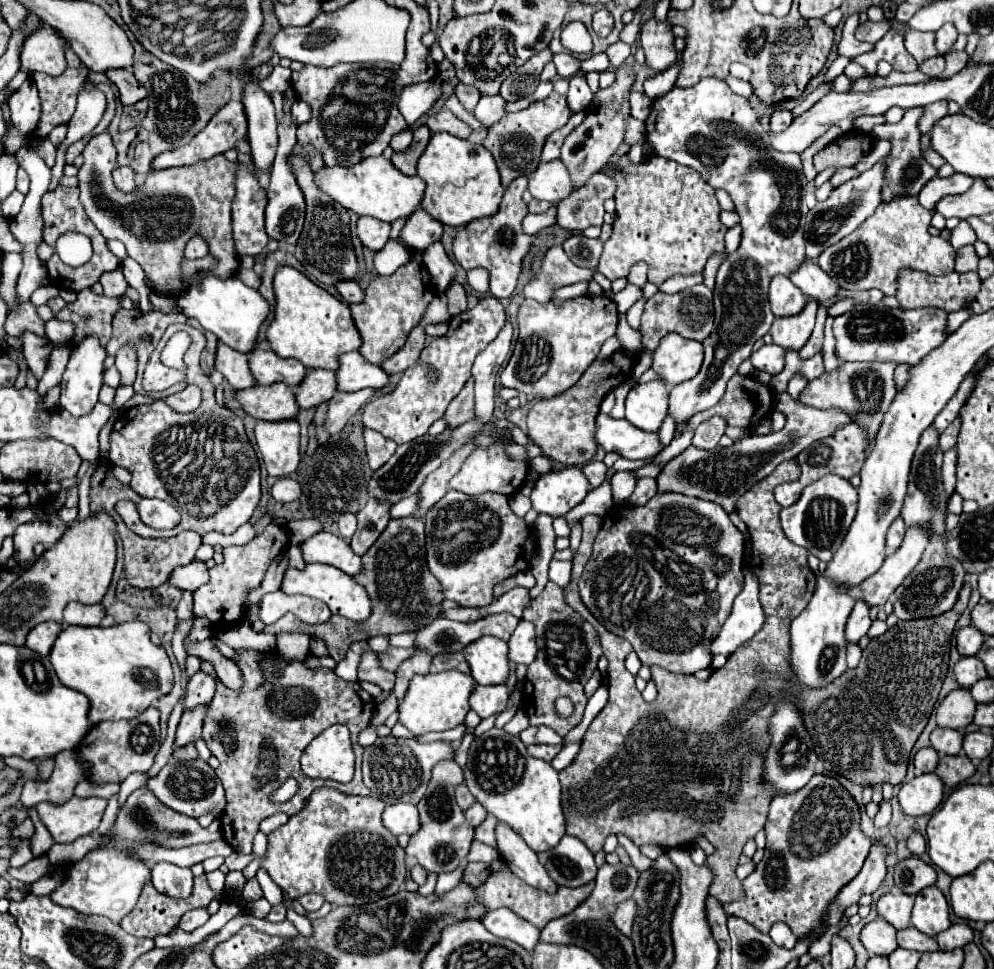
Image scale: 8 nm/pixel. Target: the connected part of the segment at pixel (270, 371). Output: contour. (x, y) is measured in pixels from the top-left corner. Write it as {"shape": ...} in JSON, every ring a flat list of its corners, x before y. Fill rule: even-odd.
{"shape":[[260,348,250,352,250,370,256,382,262,386,270,386,274,382,298,386,306,376,306,368,298,360,286,360,276,356,272,350,264,352]]}

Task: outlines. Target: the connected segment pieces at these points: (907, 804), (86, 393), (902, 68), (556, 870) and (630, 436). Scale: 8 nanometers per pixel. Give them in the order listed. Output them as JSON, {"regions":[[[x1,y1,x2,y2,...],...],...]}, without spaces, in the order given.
{"regions":[[[922,774,904,782,898,790,898,802,908,816,932,814,944,798,944,784,936,774]],[[90,334,86,336,82,342,78,342,72,348,72,356,70,362,66,366,66,372,62,376,62,394,60,394,60,406,64,410,68,410,72,416,84,416,88,414,96,402,98,402,98,392,102,386,102,374,104,374,104,360,106,360,106,350,104,346,100,346,98,336]],[[890,30,880,42,876,42,872,52,852,58,852,62,864,66,870,76,876,74,878,60,890,62,892,68,898,70,898,72,912,72,912,70,918,68,916,60,904,48,904,30]],[[568,834,560,840,556,848,540,852,538,858,548,870,550,878,568,888,578,888,592,882,598,872,592,852,578,838]],[[598,414,594,440,606,452,618,452,628,460,648,458,660,450,658,434,638,430,628,420,616,420,608,414]]]}

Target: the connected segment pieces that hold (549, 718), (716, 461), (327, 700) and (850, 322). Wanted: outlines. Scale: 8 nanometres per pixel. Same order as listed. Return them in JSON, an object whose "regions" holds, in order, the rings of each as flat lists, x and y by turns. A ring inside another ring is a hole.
{"regions":[[[548,582,538,598,528,602,524,608,524,620,536,624,538,654,536,660,528,666,528,674,522,690,522,710,530,718,530,726,548,726,560,736,566,736,574,726,582,722,582,714,588,698,584,696,584,684,596,670,596,662,602,656,602,646,596,630,588,624,578,612,574,612,562,594,562,588,554,582],[568,696,574,702,574,714,562,718,556,714,556,698]],[[786,392,774,394,774,406,780,408,780,412,786,412,786,418,788,418,786,426,780,432,772,432,764,436,750,434,730,448,718,446,714,450,698,450,690,446,678,458,666,464,666,468,658,476,658,492,680,492,686,496,710,500,720,504,728,514,732,514,734,502,756,482,766,478,780,462,796,458,812,442,828,438,830,434,834,434,834,430,840,430,842,426,854,422,848,414,842,414,842,410,810,408,792,400,790,394]],[[236,650,236,656,232,660,242,672,242,690,226,688,218,680,210,662,200,664,200,670,216,680,216,694,204,716,202,738,206,740,210,752,220,760,216,774,226,790,226,808,220,820,222,838,230,842,236,852,250,854,252,840,260,822,276,812,284,812,288,816,298,814,314,788,327,786,344,794,370,796,370,788,364,786,362,779,364,748,358,746,358,734,362,728,366,728,366,722,370,722,370,714,374,714,374,700,366,696,366,692,362,700,360,686,352,682,342,682,342,678,338,678,334,670,312,670,304,660,286,660,280,652,274,650],[264,658,276,658,280,670,274,678,256,684,258,672,262,670,260,660],[332,724,344,724,352,732,352,744,356,752,356,774,352,782,347,784,308,778,298,766,302,750,314,740,316,734,320,734],[288,778,294,778,298,782,298,792,288,802,270,802,270,794,276,792]],[[858,304,850,312,834,318,836,336,836,356,842,360,860,362,898,362,898,364,918,364,930,350,938,348,946,336,946,312,944,310,900,310,888,306]]]}

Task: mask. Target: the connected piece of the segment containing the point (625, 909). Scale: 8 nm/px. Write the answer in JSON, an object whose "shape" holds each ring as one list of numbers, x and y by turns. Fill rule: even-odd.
{"shape":[[626,900,626,902,620,902,620,904,616,906,616,912,614,912,610,918,614,920,614,926,616,926,622,934,628,934,628,936,630,936,634,916,636,916,636,902,634,902,634,900]]}

